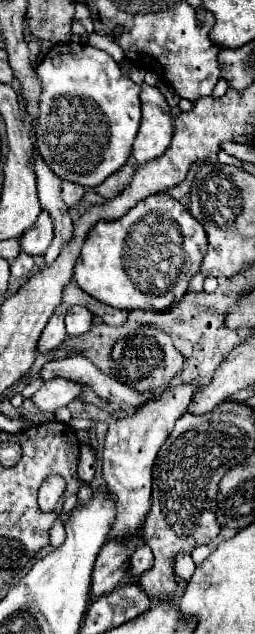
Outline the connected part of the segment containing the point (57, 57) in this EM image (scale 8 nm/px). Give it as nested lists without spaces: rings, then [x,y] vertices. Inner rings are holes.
[[[57,44],[49,50],[41,64],[35,70],[41,82],[41,98],[35,122],[35,150],[43,162],[59,174],[61,180],[81,184],[85,188],[95,188],[107,176],[117,172],[127,158],[131,156],[131,144],[139,130],[141,106],[139,92],[141,86],[125,78],[119,70],[119,64],[103,50],[97,50],[89,44]]]

